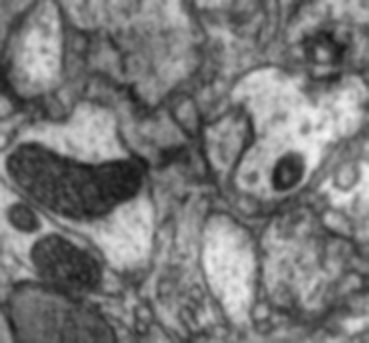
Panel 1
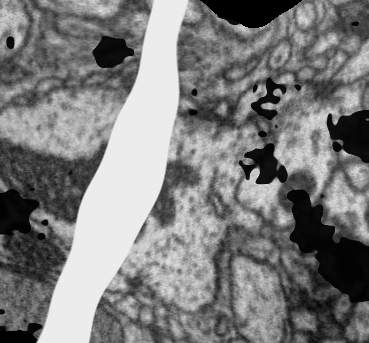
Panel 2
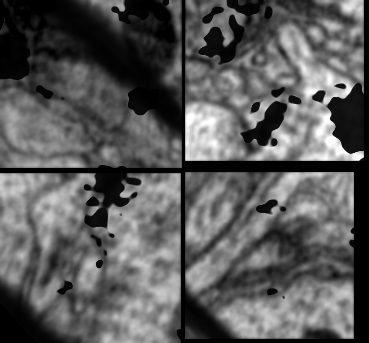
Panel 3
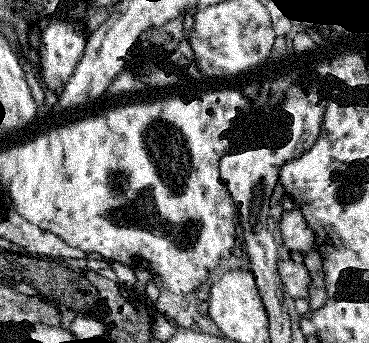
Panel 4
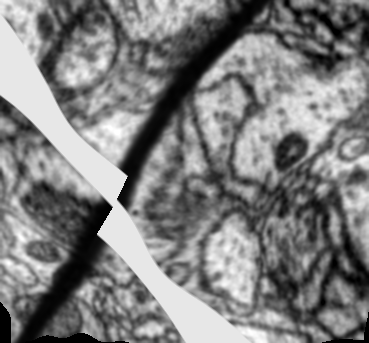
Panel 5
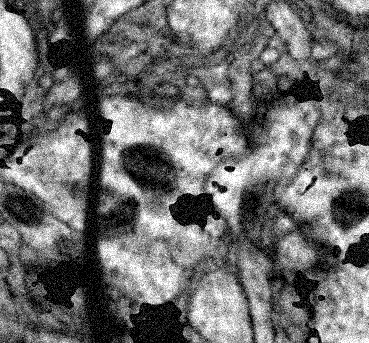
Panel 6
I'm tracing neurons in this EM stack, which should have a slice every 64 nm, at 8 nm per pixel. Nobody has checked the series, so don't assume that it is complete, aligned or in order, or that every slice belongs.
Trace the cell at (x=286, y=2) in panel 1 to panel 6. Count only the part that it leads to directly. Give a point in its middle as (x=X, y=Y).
(x=288, y=25)

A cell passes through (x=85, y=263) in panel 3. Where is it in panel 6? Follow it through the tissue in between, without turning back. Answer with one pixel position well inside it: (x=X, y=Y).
(x=297, y=255)

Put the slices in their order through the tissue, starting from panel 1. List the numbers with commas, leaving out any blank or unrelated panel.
1, 5, 2, 6, 4, 3

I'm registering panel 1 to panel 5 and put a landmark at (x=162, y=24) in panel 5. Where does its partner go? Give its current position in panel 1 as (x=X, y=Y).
(x=114, y=18)

